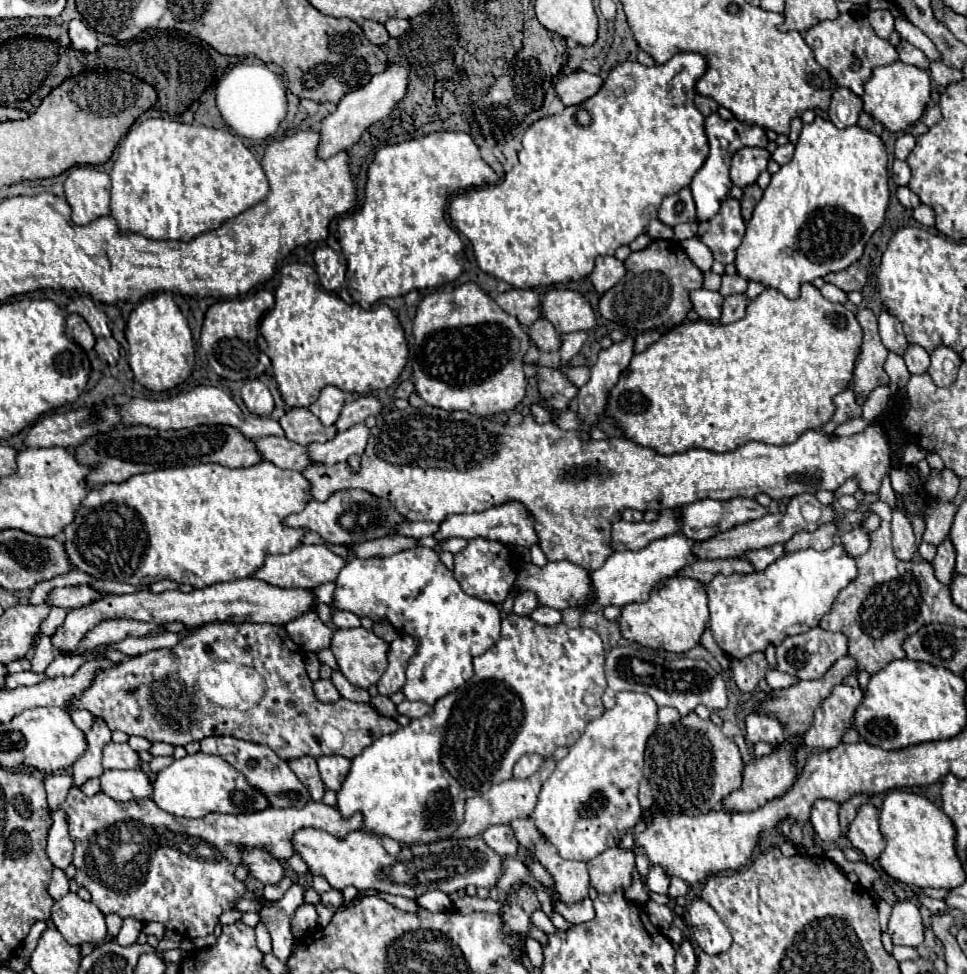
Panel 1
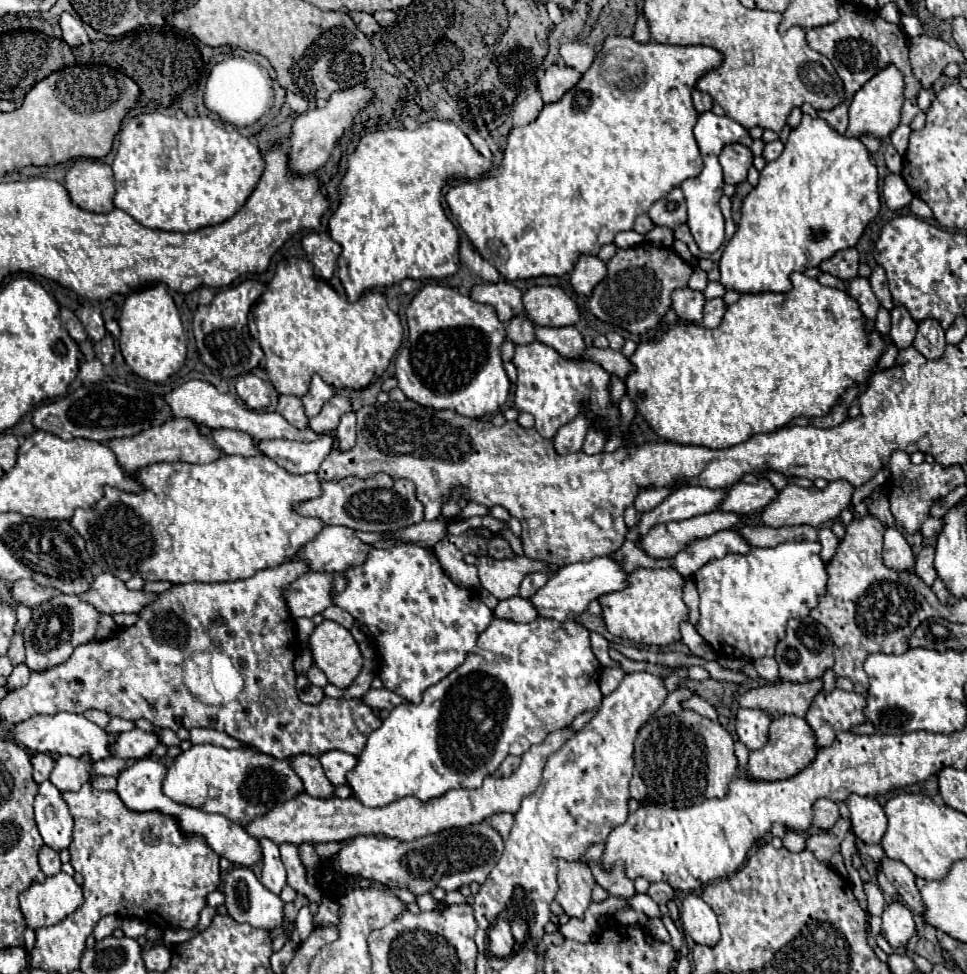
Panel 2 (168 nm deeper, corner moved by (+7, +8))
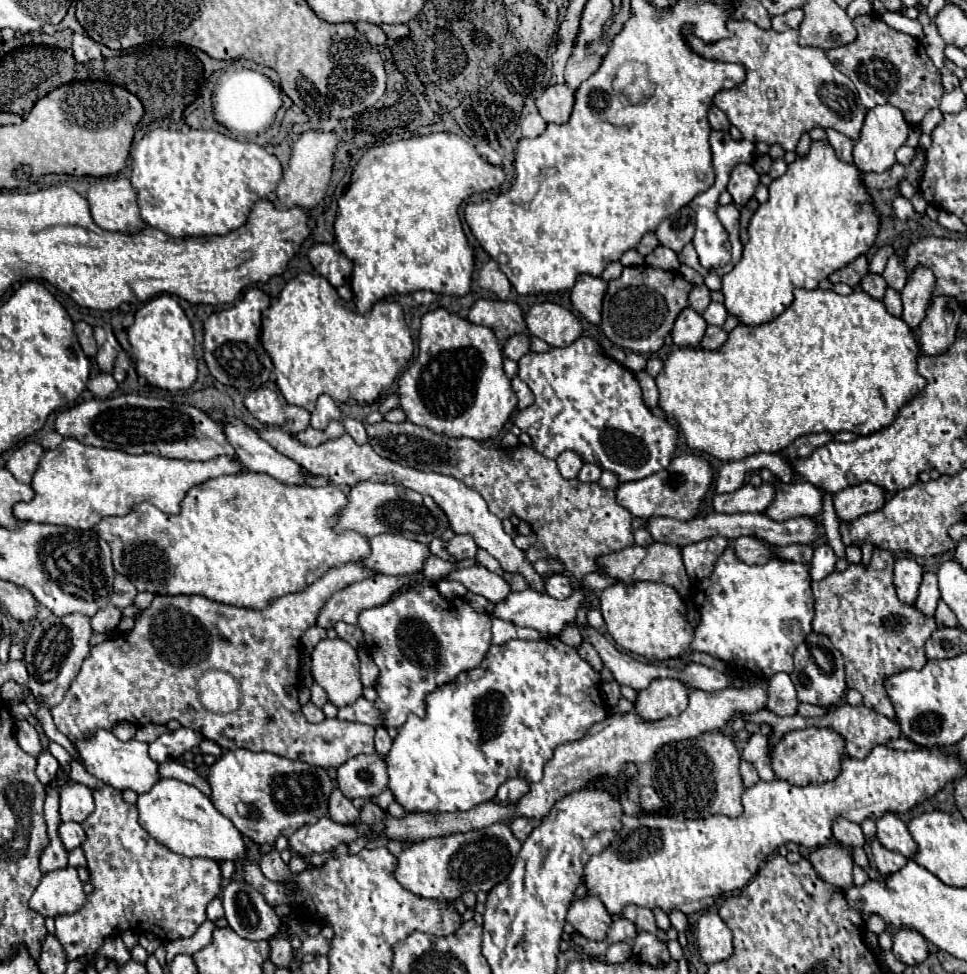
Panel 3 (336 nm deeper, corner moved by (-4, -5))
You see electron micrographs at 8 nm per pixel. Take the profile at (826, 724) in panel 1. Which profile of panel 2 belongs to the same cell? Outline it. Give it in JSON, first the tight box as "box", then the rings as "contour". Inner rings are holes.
{"box":[806,688,866,746],"contour":[[[834,688],[832,692],[818,692],[806,714],[806,722],[814,732],[816,746],[830,746],[838,732],[862,724],[866,720],[862,714],[864,706],[866,698],[856,692],[846,692],[840,688]]]}

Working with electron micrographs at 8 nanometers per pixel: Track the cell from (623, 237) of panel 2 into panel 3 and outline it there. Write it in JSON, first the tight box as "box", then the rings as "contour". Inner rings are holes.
{"box":[619,249,645,267],"contour":[[[631,249],[631,251],[623,253],[623,257],[621,257],[619,261],[621,261],[621,265],[623,265],[623,267],[639,267],[639,265],[643,265],[643,263],[645,263],[645,257],[643,257],[643,255],[639,255],[635,249]]]}

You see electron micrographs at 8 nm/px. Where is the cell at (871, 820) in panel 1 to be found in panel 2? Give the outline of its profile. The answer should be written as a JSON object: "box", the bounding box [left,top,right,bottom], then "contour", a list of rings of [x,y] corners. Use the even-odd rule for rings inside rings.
{"box":[846,794,888,844],"contour":[[[850,794],[846,806],[852,820],[852,832],[856,834],[856,838],[860,838],[864,844],[880,844],[888,828],[882,804],[874,798]]]}

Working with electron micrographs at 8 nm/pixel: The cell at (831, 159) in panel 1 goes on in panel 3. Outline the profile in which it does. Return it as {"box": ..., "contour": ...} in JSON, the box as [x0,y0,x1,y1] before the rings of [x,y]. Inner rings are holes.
{"box":[721,143,879,327],"contour":[[[811,143],[807,157],[797,157],[787,173],[769,185],[767,203],[759,205],[749,221],[749,241],[743,247],[741,261],[731,273],[723,277],[721,293],[725,297],[723,305],[729,315],[737,317],[739,323],[747,327],[757,327],[761,323],[773,321],[781,315],[793,301],[793,289],[817,289],[817,285],[827,279],[833,271],[849,265],[859,255],[867,253],[875,243],[879,231],[879,217],[871,203],[867,189],[861,183],[861,173],[855,165],[847,165],[837,159],[833,147],[823,143]]]}

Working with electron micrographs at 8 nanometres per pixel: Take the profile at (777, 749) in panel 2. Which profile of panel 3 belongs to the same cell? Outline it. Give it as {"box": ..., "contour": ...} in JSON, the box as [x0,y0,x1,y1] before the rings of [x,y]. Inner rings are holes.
{"box":[771,727,845,785],"contour":[[[807,727],[801,731],[789,731],[775,745],[775,753],[771,757],[771,767],[777,779],[785,779],[793,785],[807,783],[825,783],[833,781],[841,771],[841,759],[845,755],[845,739],[831,727]]]}

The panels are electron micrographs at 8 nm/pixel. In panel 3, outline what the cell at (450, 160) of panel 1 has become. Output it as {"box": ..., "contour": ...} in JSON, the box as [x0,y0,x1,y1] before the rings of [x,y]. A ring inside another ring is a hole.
{"box":[335,133,505,315],"contour":[[[431,133],[369,149],[357,163],[349,187],[339,199],[335,241],[341,253],[353,261],[351,289],[357,313],[365,315],[377,301],[389,295],[407,295],[421,289],[443,295],[467,295],[473,275],[473,249],[459,219],[459,205],[475,191],[497,189],[505,183],[505,171],[487,163],[463,137],[455,133]]]}

